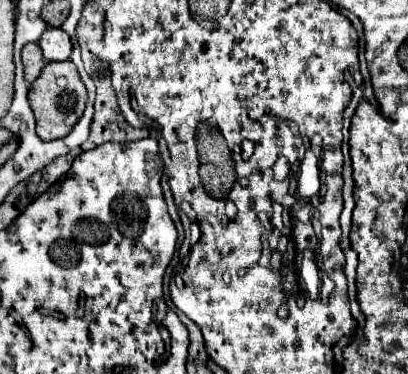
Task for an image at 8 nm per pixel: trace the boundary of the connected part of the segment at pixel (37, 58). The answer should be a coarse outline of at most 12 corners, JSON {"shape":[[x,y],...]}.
{"shape":[[28,43],[22,49],[24,77],[36,81],[44,57],[38,43]]}

